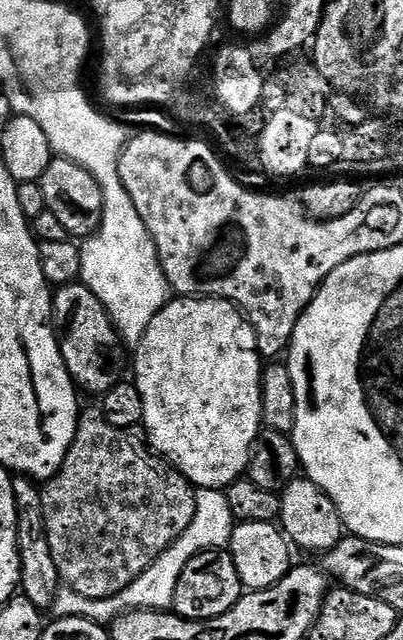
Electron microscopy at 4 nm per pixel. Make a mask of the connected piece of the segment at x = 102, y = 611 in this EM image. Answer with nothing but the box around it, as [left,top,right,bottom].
[51,489,235,624]

